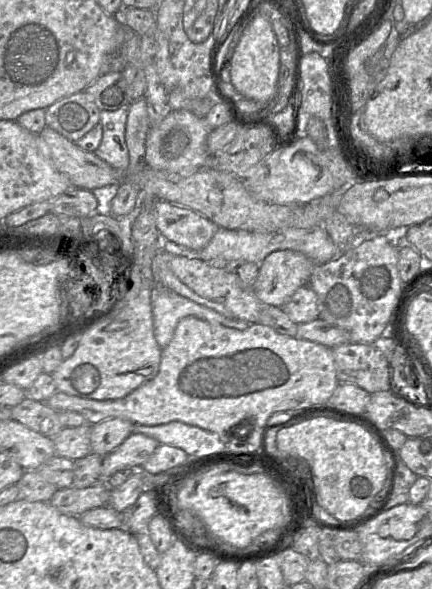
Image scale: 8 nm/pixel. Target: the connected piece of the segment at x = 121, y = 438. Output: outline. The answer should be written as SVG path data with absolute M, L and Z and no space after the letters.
M107 419L91 427L92 453L106 456L121 445L132 433L135 424L127 419Z

